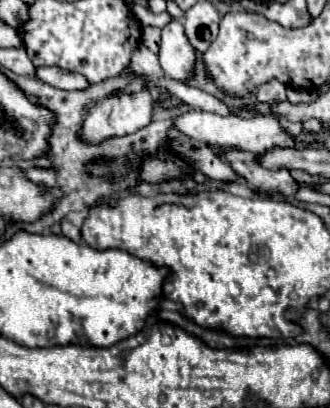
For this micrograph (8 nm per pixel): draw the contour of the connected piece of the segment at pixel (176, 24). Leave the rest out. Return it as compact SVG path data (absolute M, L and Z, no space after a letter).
M171 20L161 32L159 62L165 74L175 80L185 80L195 64L195 50L189 44L179 20Z

